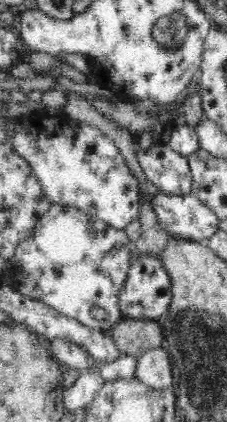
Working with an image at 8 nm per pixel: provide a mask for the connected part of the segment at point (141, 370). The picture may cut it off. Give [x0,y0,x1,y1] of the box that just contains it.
[136,347,176,389]

